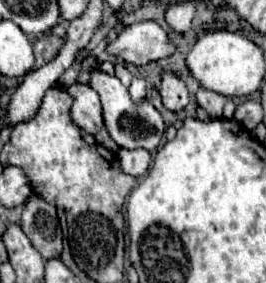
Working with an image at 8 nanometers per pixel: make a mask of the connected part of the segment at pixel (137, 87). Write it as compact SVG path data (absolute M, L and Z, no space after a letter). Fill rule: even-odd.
M135 78L129 86L129 94L131 94L131 100L133 102L141 102L145 100L145 80L143 78Z

